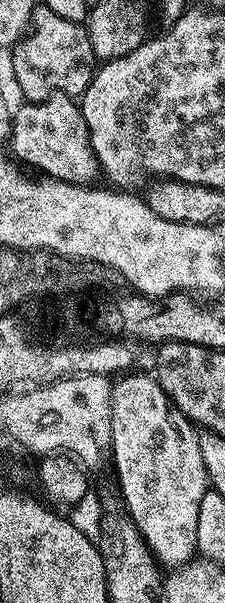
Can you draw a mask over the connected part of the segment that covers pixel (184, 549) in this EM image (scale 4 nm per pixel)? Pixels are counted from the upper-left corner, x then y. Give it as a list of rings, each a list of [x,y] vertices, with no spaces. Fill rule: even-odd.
[[[153,376],[125,377],[121,378],[123,381],[119,385],[117,382],[113,386],[108,442],[109,448],[114,448],[114,465],[118,471],[118,483],[122,487],[120,497],[125,512],[136,523],[159,566],[185,567],[195,560],[198,553],[196,523],[199,522],[200,501],[204,499],[208,488],[198,433],[192,422],[170,402]]]

